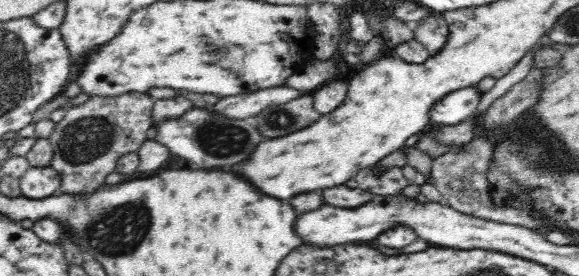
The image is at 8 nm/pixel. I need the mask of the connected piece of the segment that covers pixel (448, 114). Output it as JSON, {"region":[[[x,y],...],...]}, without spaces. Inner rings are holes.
{"region":[[[475,87],[449,93],[431,107],[431,120],[449,126],[458,125],[476,113],[480,98]]]}

